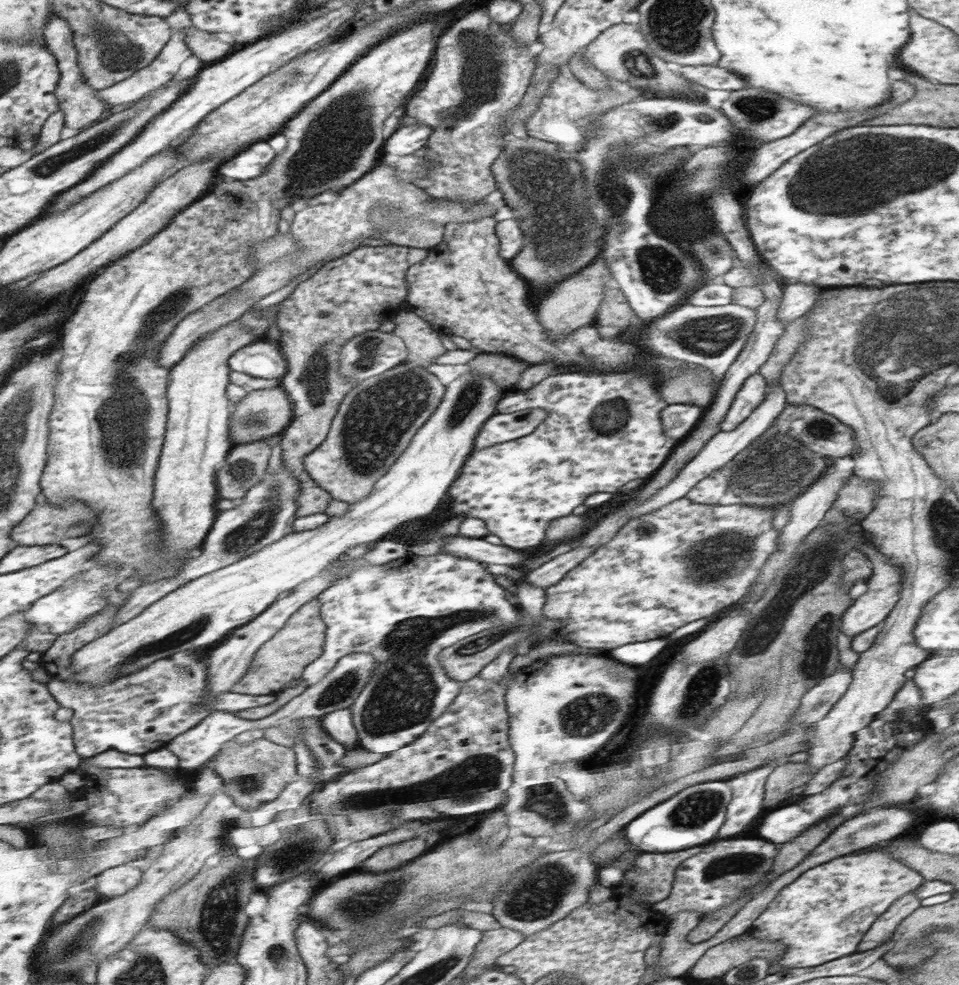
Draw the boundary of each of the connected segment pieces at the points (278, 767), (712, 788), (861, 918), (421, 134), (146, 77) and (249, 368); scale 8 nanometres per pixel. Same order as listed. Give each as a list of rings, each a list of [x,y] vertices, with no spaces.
[[[265,736],[250,743],[242,744],[236,739],[228,742],[226,748],[220,751],[216,762],[217,773],[223,778],[223,789],[234,799],[234,804],[244,810],[253,810],[264,802],[280,798],[286,786],[299,778],[297,750],[276,744],[276,741],[268,740]]]
[[[728,779],[724,782],[706,781],[683,789],[671,798],[646,810],[636,820],[628,823],[624,836],[630,844],[638,846],[642,852],[670,853],[688,850],[692,846],[702,846],[714,840],[716,832],[724,824],[726,806],[730,806],[732,796]]]
[[[868,850],[862,854],[848,854],[816,868],[802,872],[792,884],[784,886],[766,909],[756,918],[746,934],[768,943],[779,943],[785,947],[782,959],[776,964],[784,969],[812,968],[824,963],[840,959],[843,956],[856,952],[862,936],[870,930],[872,923],[880,917],[889,907],[912,890],[922,886],[925,879],[920,873],[908,864],[890,856],[890,852]]]
[[[426,124],[400,125],[392,131],[384,144],[385,154],[408,156],[428,143],[432,128]]]
[[[172,27],[172,38],[163,55],[150,66],[138,71],[128,80],[119,82],[110,88],[99,90],[98,97],[106,104],[130,104],[142,100],[150,92],[158,91],[172,82],[180,72],[182,64],[194,56],[188,46],[188,28]]]
[[[256,340],[236,352],[231,358],[234,371],[245,372],[268,380],[282,379],[288,374],[288,359],[282,344],[266,340]]]

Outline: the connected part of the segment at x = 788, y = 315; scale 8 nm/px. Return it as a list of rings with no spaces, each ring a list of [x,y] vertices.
[[[802,281],[788,284],[783,290],[782,300],[776,309],[776,319],[784,326],[788,323],[806,315],[812,306],[816,303],[818,294],[824,288],[820,286],[812,286],[812,284],[804,284]]]

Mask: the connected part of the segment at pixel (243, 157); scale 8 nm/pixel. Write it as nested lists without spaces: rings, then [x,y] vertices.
[[[266,141],[254,144],[250,150],[234,156],[232,162],[222,164],[222,179],[254,180],[268,172],[272,162],[276,160],[276,150]]]

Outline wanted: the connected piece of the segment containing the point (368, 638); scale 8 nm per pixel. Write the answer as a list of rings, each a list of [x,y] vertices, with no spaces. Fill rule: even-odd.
[[[444,552],[424,558],[408,554],[384,566],[366,566],[362,578],[342,578],[319,597],[322,601],[322,616],[328,625],[327,646],[324,654],[307,668],[303,679],[309,686],[320,684],[336,670],[344,656],[356,652],[372,654],[376,667],[352,710],[360,733],[360,746],[378,754],[391,754],[415,742],[459,696],[462,683],[449,678],[436,658],[443,649],[461,643],[472,635],[506,630],[502,626],[496,628],[498,624],[510,624],[512,628],[518,621],[514,620],[518,614],[514,604],[506,600],[504,588],[498,586],[488,572],[484,572],[480,562],[464,558],[458,560]],[[414,618],[436,618],[444,624],[432,622],[438,626],[404,626],[406,620],[414,622]]]

